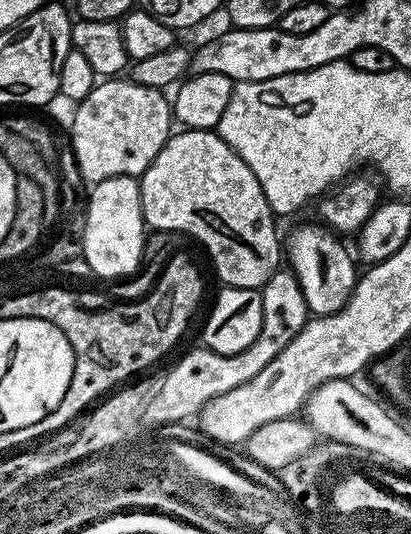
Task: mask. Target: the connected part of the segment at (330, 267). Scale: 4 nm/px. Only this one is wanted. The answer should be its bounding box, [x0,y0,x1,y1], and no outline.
[287,224,359,316]

